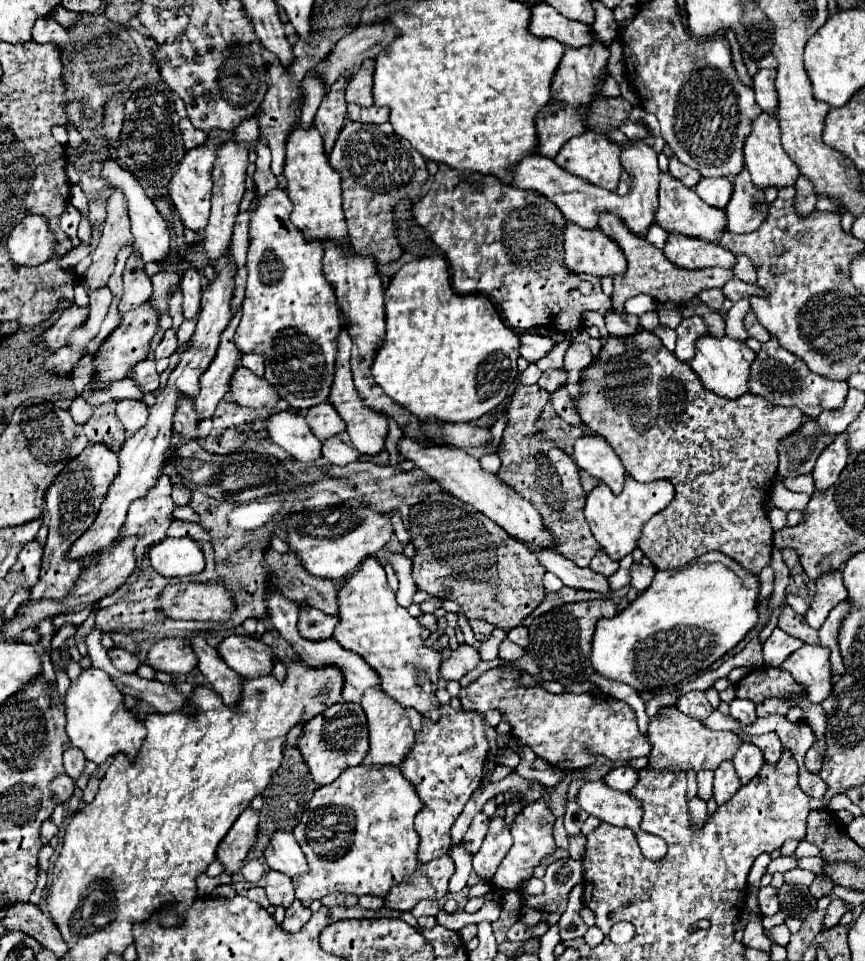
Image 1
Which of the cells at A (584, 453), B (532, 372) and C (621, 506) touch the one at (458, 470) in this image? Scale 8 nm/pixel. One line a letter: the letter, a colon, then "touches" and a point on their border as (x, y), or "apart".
A: apart
B: apart
C: apart

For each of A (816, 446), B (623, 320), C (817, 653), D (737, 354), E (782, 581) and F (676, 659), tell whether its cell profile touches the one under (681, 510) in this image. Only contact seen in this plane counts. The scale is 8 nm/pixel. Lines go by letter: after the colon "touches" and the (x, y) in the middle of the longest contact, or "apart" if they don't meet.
A: touches (782, 439)
B: touches (627, 336)
C: apart
D: touches (709, 390)
E: touches (770, 555)
F: touches (708, 552)

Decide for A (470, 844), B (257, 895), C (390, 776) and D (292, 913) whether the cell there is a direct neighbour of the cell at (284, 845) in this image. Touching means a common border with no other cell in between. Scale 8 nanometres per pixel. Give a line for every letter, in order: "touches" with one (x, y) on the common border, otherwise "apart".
A: apart
B: apart
C: touches (305, 857)
D: apart

